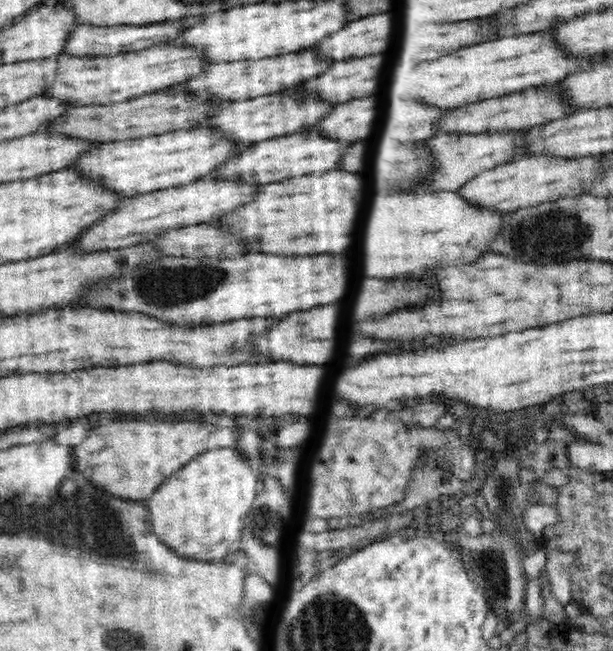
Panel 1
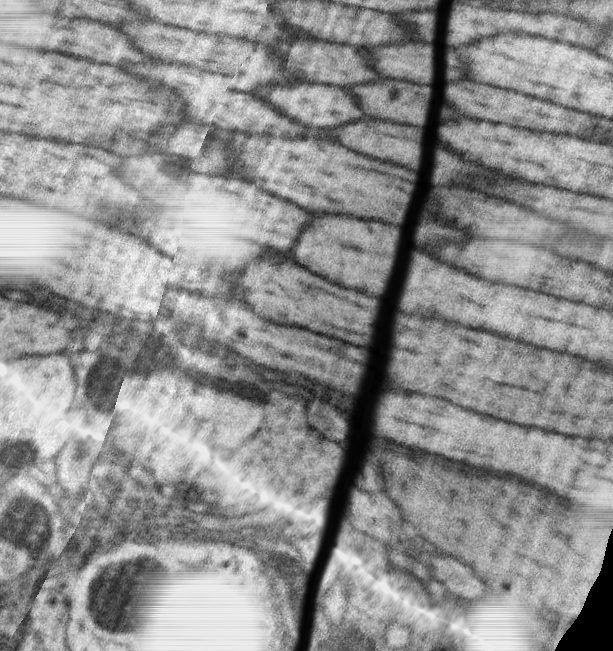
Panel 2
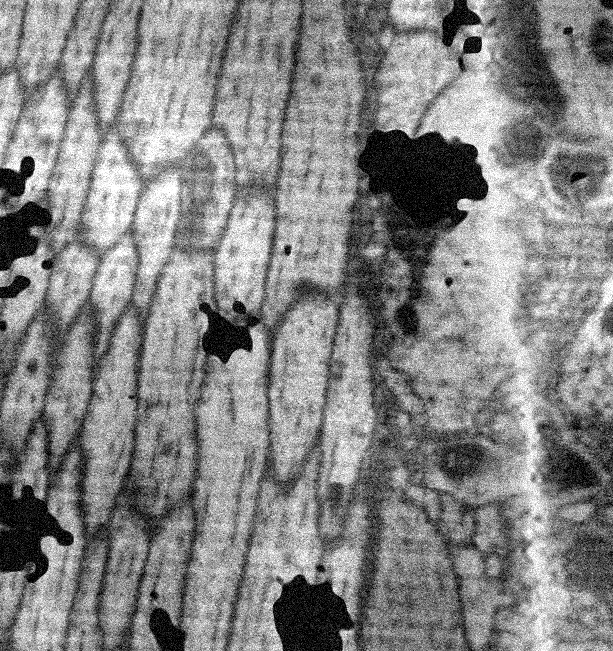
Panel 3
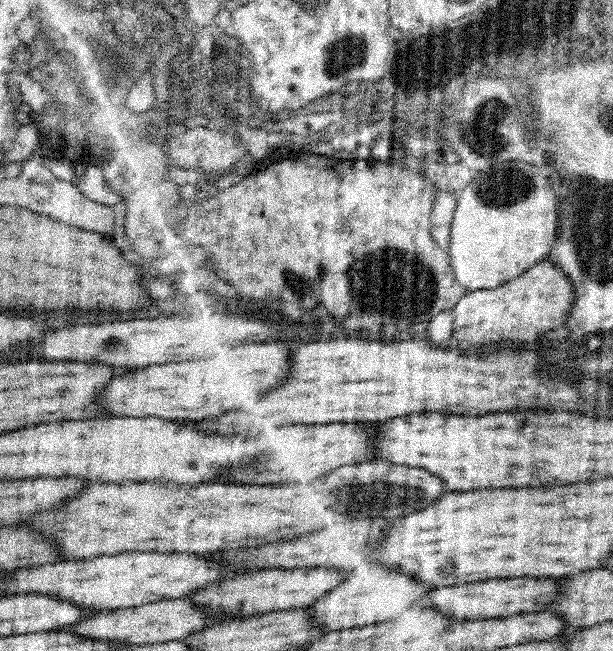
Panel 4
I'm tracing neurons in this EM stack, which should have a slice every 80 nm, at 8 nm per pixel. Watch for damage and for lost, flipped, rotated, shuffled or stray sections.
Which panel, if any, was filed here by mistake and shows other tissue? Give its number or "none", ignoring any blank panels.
none

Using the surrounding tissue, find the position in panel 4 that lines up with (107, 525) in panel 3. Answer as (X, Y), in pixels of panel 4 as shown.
(61, 565)

